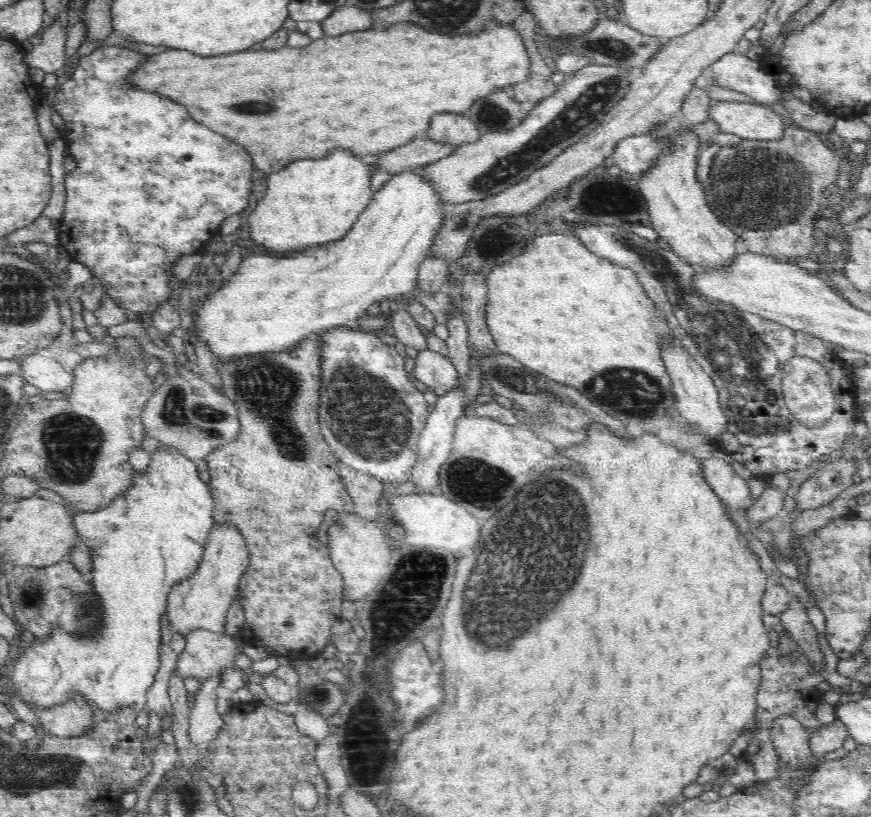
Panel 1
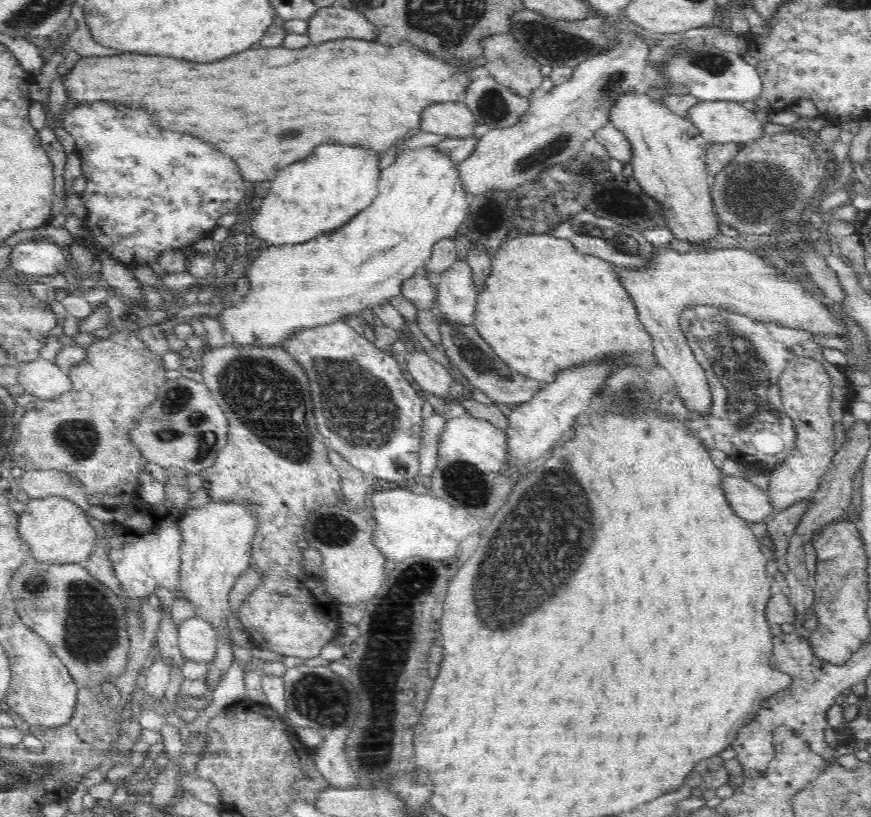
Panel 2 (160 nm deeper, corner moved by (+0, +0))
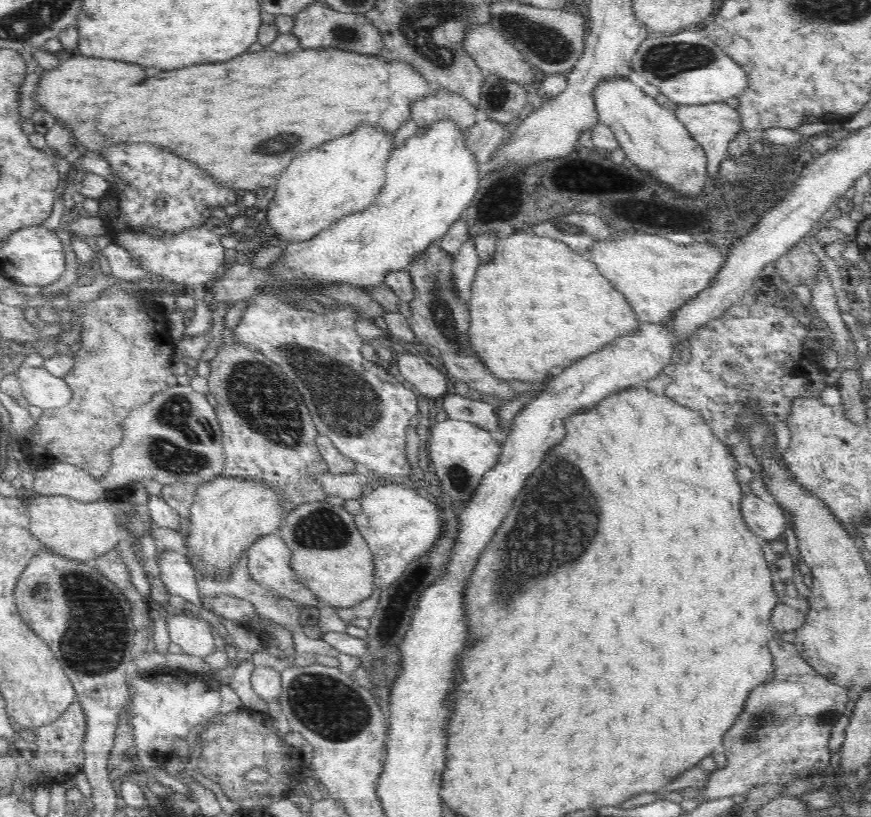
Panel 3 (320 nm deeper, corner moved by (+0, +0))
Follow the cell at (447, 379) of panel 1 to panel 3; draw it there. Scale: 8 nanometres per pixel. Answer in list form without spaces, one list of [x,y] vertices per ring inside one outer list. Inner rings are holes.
[[[407,352],[407,354],[398,356],[398,359],[394,361],[400,375],[413,384],[422,395],[438,397],[450,392],[448,375],[443,369],[434,368],[424,357]]]

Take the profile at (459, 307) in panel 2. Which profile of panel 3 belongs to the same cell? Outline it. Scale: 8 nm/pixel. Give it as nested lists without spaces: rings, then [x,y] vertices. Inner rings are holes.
[[[468,239],[453,256],[452,273],[454,273],[454,289],[457,295],[462,297],[465,302],[472,296],[470,291],[475,274],[480,266],[481,260],[476,251],[476,243],[474,239]]]

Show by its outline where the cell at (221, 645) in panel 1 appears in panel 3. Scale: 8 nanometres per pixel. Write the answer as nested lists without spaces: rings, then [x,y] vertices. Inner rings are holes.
[[[176,612],[167,618],[166,626],[170,640],[187,654],[204,658],[216,648],[209,622],[195,612]]]

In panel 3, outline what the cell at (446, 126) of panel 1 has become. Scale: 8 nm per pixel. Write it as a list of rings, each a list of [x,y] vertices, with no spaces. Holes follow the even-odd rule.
[[[437,89],[437,91],[434,91],[434,94],[416,100],[416,102],[411,104],[410,110],[411,118],[416,122],[418,127],[429,127],[438,121],[448,119],[456,122],[456,127],[460,127],[465,132],[481,117],[475,106],[468,103],[468,100],[444,89]]]

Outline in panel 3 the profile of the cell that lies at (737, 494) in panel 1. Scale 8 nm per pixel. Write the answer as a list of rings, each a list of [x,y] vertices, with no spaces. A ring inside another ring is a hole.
[[[746,489],[740,506],[744,522],[760,541],[785,540],[786,518],[778,504],[767,497],[758,497]]]

